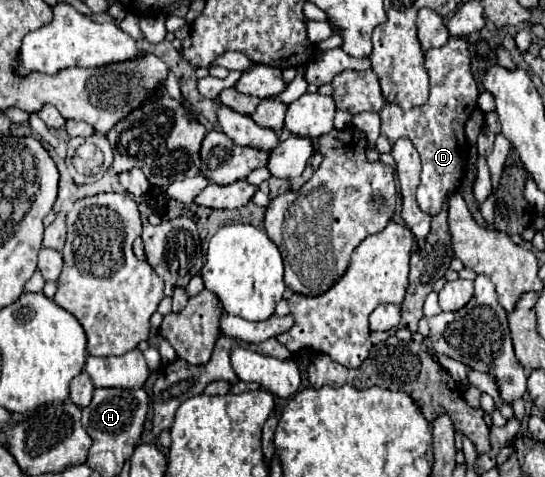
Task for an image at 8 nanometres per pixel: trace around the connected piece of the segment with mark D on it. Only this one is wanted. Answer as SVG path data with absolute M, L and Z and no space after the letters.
M452 37L444 47L426 51L426 71L430 75L430 99L422 107L402 111L394 103L386 103L380 111L382 135L396 143L400 137L412 141L422 157L422 183L416 191L416 199L422 211L436 215L444 203L448 191L460 185L466 167L466 137L464 123L476 109L478 87L470 73L470 53L464 39Z

